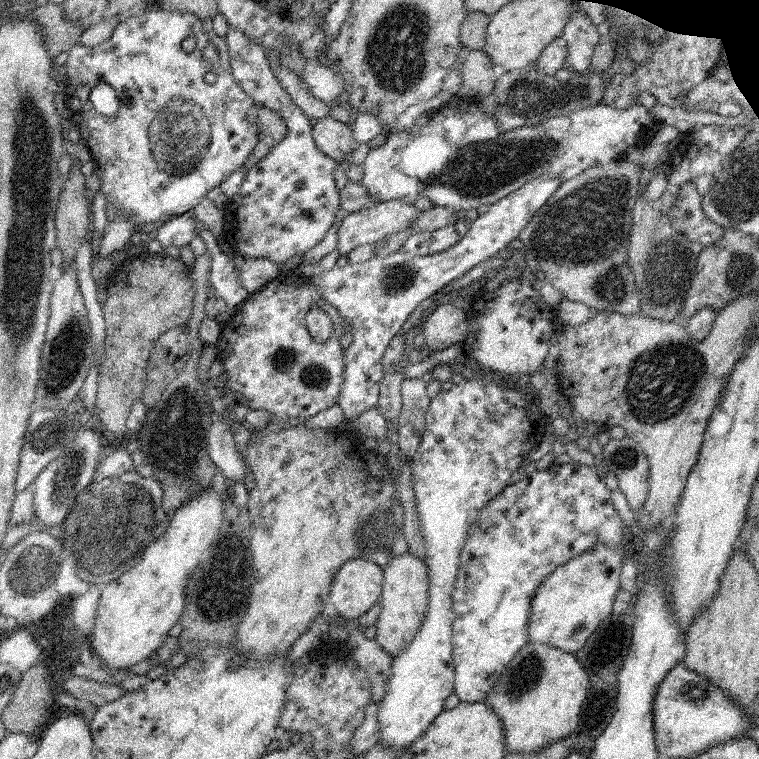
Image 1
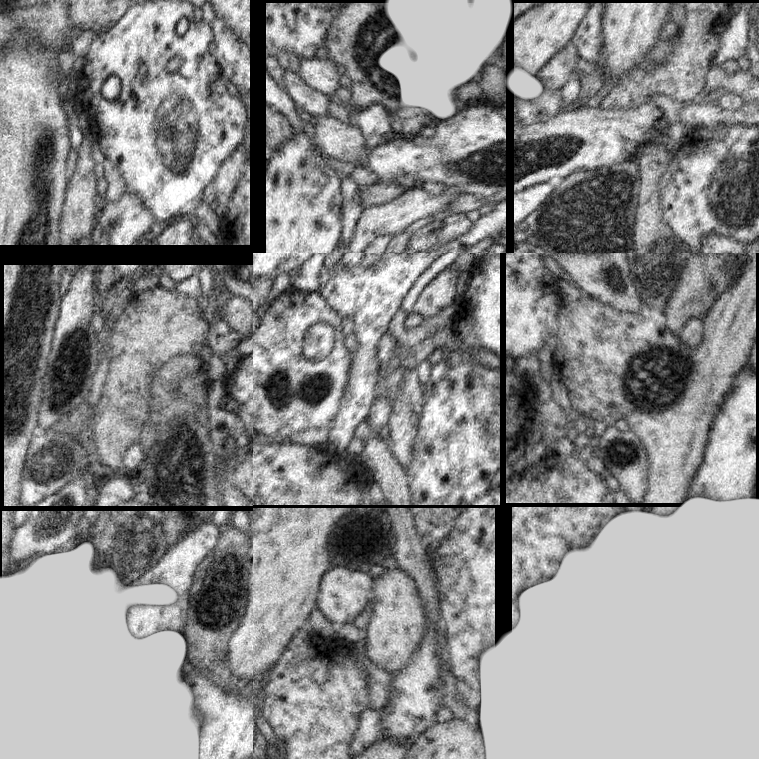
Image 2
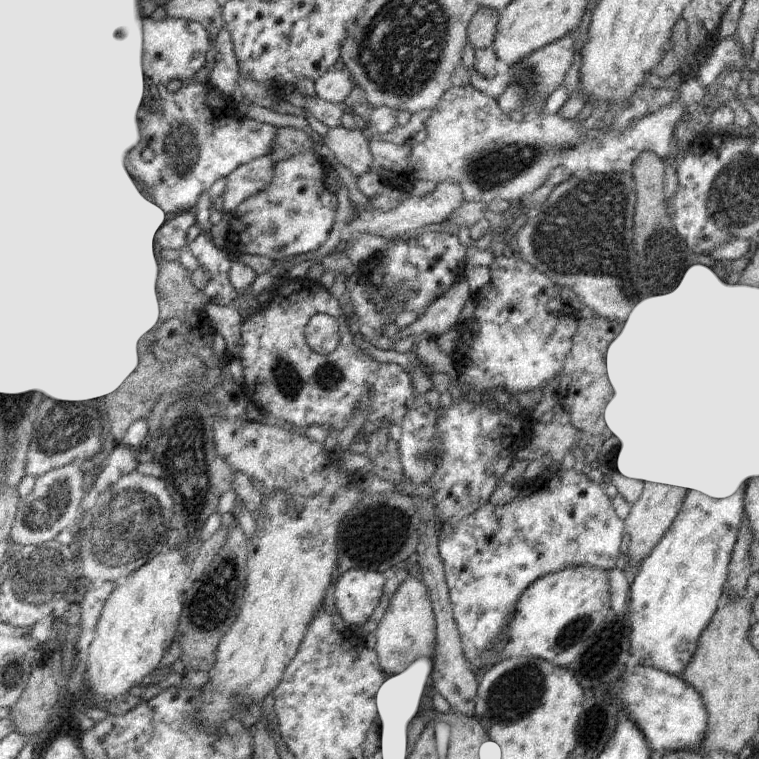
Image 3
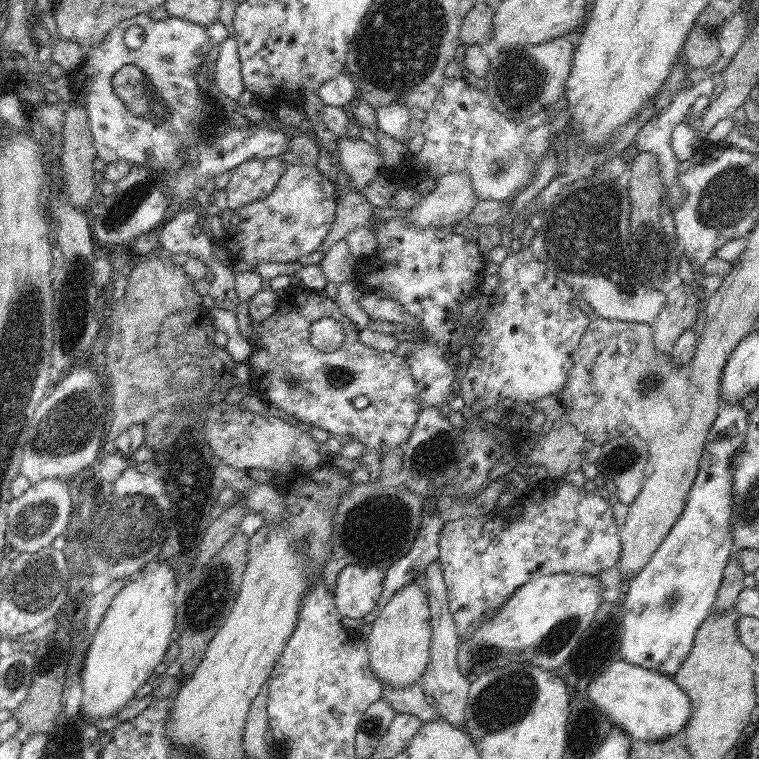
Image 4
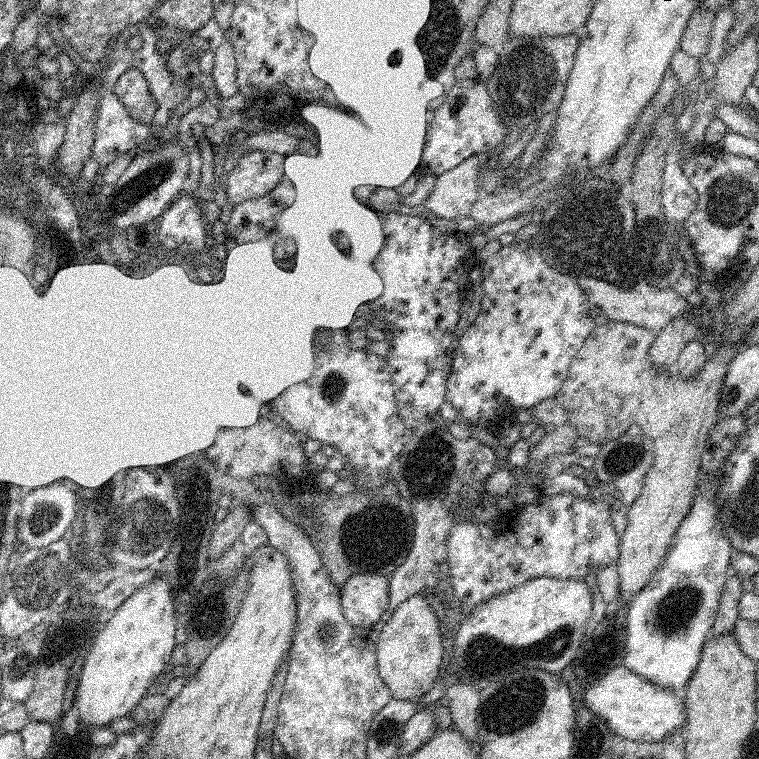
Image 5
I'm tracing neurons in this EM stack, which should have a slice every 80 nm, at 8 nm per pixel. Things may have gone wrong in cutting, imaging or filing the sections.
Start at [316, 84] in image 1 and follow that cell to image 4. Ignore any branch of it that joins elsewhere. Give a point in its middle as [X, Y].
[342, 91]

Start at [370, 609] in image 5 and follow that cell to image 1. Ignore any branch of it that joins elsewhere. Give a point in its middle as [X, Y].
[357, 587]

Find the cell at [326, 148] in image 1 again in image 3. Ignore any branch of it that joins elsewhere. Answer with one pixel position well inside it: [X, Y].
[352, 148]

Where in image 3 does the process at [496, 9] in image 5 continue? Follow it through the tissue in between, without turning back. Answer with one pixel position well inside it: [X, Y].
[481, 34]

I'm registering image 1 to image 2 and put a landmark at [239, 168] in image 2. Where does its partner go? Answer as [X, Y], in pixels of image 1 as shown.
[251, 176]

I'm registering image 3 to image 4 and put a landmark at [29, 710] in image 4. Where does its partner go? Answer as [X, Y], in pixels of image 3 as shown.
[29, 704]

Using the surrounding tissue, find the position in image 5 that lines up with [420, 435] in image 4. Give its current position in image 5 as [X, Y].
[411, 438]

